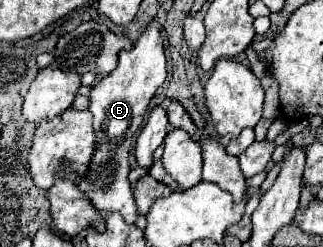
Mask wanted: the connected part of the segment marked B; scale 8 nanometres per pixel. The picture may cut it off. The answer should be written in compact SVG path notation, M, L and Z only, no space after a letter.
M157 24L147 26L143 36L135 42L131 50L119 52L117 68L103 76L97 84L93 84L89 92L89 112L93 114L93 130L95 130L95 146L93 156L89 160L89 170L85 178L79 182L79 190L85 198L101 212L119 212L125 222L133 224L137 218L137 206L133 200L131 184L129 184L129 150L133 146L133 138L143 122L145 110L155 94L155 90L167 78L165 50L163 38Z

